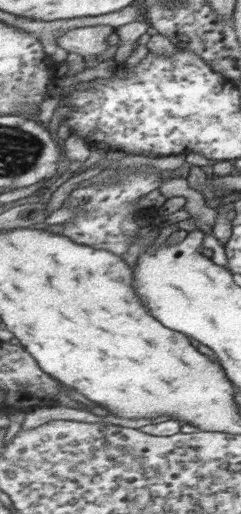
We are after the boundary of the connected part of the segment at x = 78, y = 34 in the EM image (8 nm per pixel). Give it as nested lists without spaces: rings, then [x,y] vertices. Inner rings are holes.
[[[110,25],[86,26],[66,32],[57,43],[65,52],[99,58],[110,50],[112,45],[108,38],[115,31],[116,28]]]

